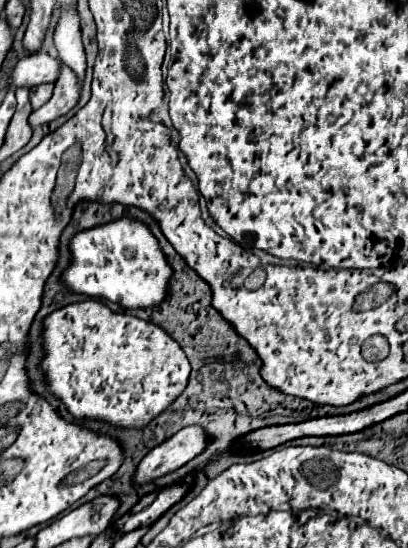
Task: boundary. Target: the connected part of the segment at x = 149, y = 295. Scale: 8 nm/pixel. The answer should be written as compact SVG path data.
M121 218L119 230L109 228L111 224L113 222L81 231L73 238L73 262L61 280L73 292L117 302L123 308L145 308L163 302L173 270L169 268L158 240L145 224L135 222L133 218Z

